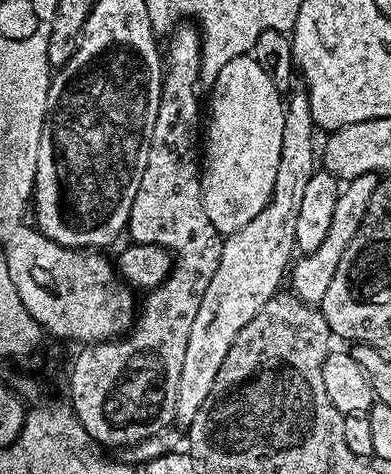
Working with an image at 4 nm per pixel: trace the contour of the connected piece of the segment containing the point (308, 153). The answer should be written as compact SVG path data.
M303 92L295 93L287 98L282 119L282 155L278 159L278 175L274 175L272 199L262 212L246 223L246 227L223 238L218 271L214 271L214 279L210 279L210 287L206 287L198 315L194 315L194 324L190 326L186 355L182 355L182 375L178 375L176 388L174 421L177 426L192 424L198 407L202 407L206 395L210 395L214 387L214 378L226 359L226 351L230 351L242 327L262 311L270 298L281 292L280 280L283 277L285 280L286 270L293 260L298 211L302 208L306 183L310 183L312 174L318 169L318 151L316 153L312 146L312 136L317 136L318 130L312 123L310 103Z

